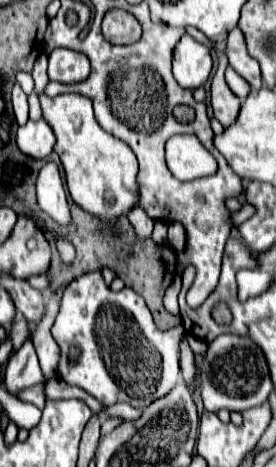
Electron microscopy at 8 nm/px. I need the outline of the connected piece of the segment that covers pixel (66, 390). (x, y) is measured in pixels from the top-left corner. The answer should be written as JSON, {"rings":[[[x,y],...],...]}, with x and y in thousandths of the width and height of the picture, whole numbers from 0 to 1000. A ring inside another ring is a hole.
{"rings":[[[196,805],[167,818],[163,839],[170,857],[221,857],[279,852],[297,854],[312,867],[333,878],[337,887],[377,899],[384,891],[370,884],[377,867],[304,835],[246,824],[217,805]]]}

